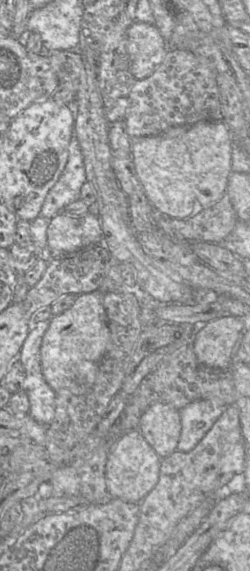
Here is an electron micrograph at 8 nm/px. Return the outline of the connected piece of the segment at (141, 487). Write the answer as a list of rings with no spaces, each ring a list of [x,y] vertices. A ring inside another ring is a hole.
[[[138,428],[124,433],[114,444],[107,461],[106,479],[110,495],[141,503],[159,481],[162,460]]]

